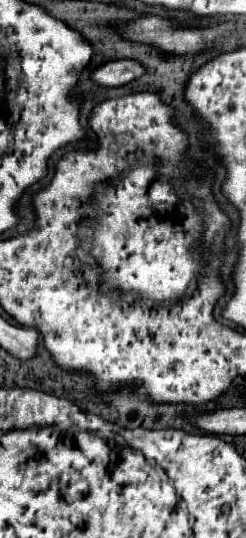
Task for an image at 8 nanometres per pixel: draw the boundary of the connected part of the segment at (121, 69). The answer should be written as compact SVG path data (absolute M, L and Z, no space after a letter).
M121 59L121 61L109 61L105 65L99 65L91 71L91 81L103 87L119 87L125 85L133 79L137 79L145 69L131 59Z

